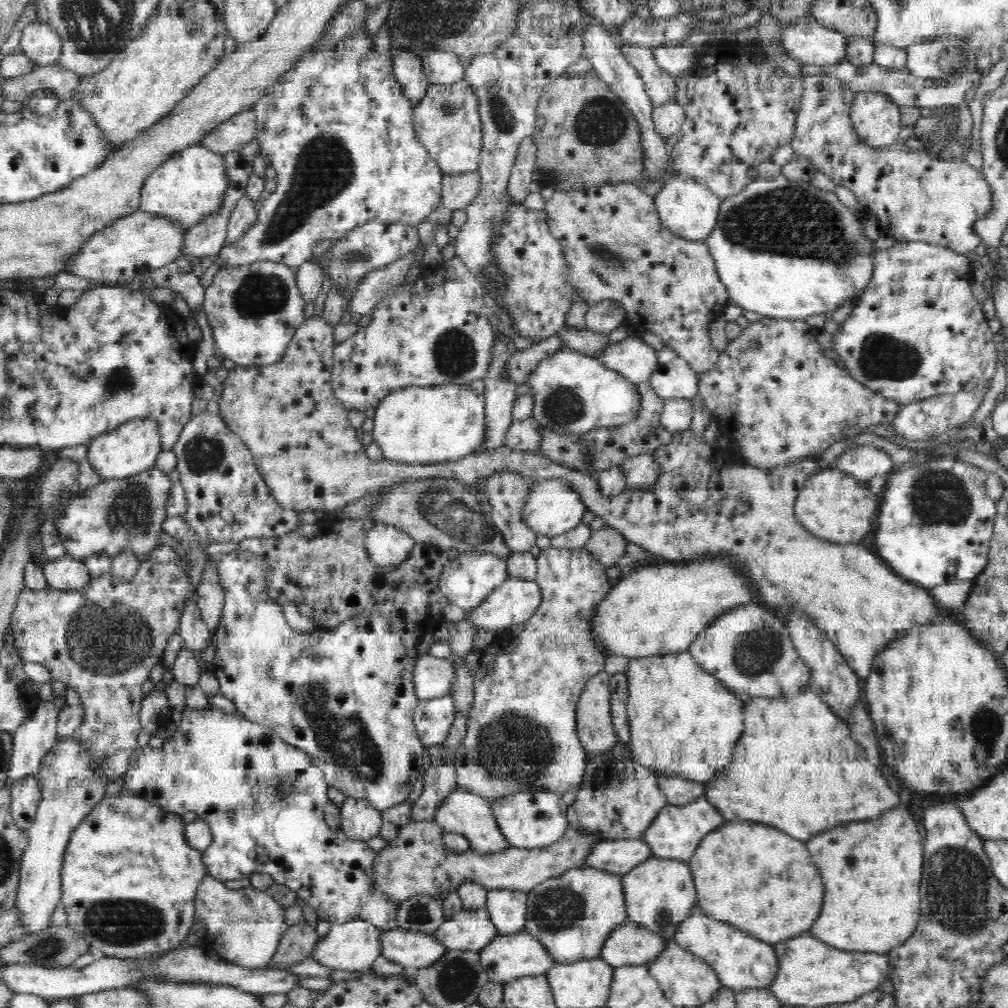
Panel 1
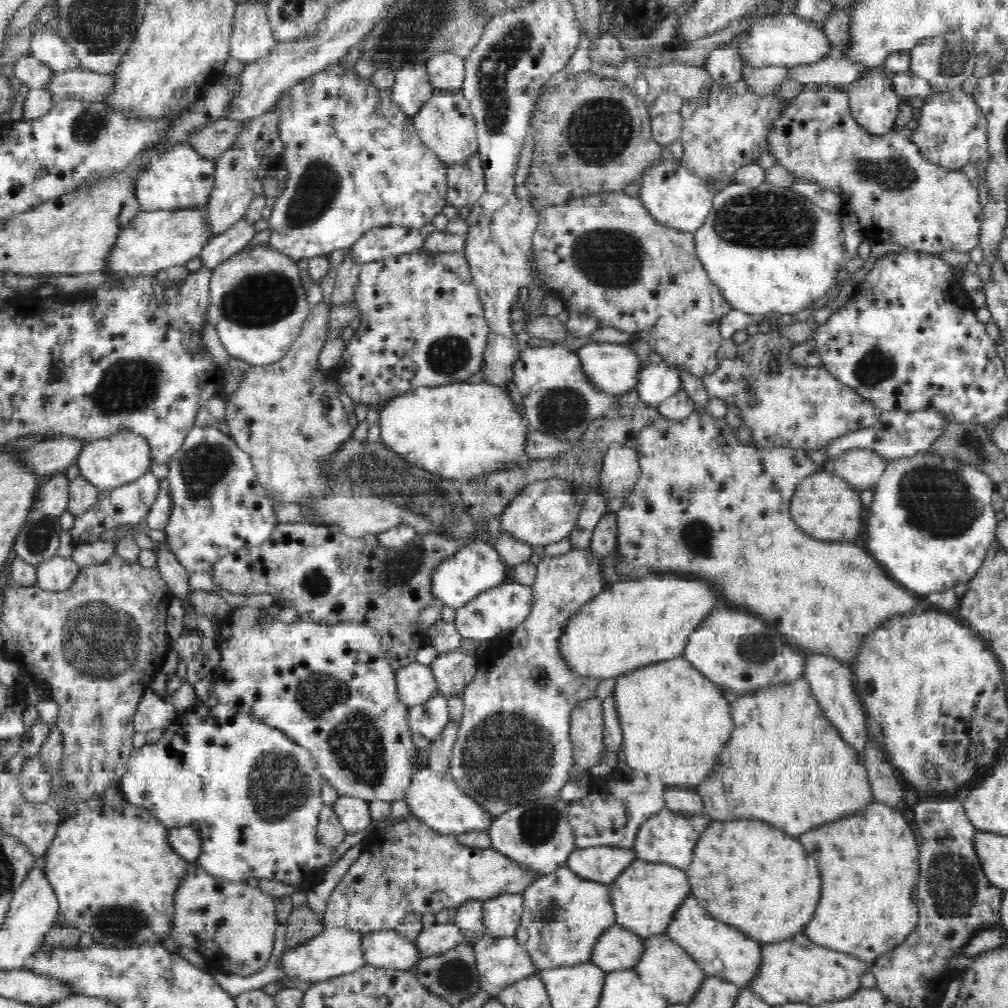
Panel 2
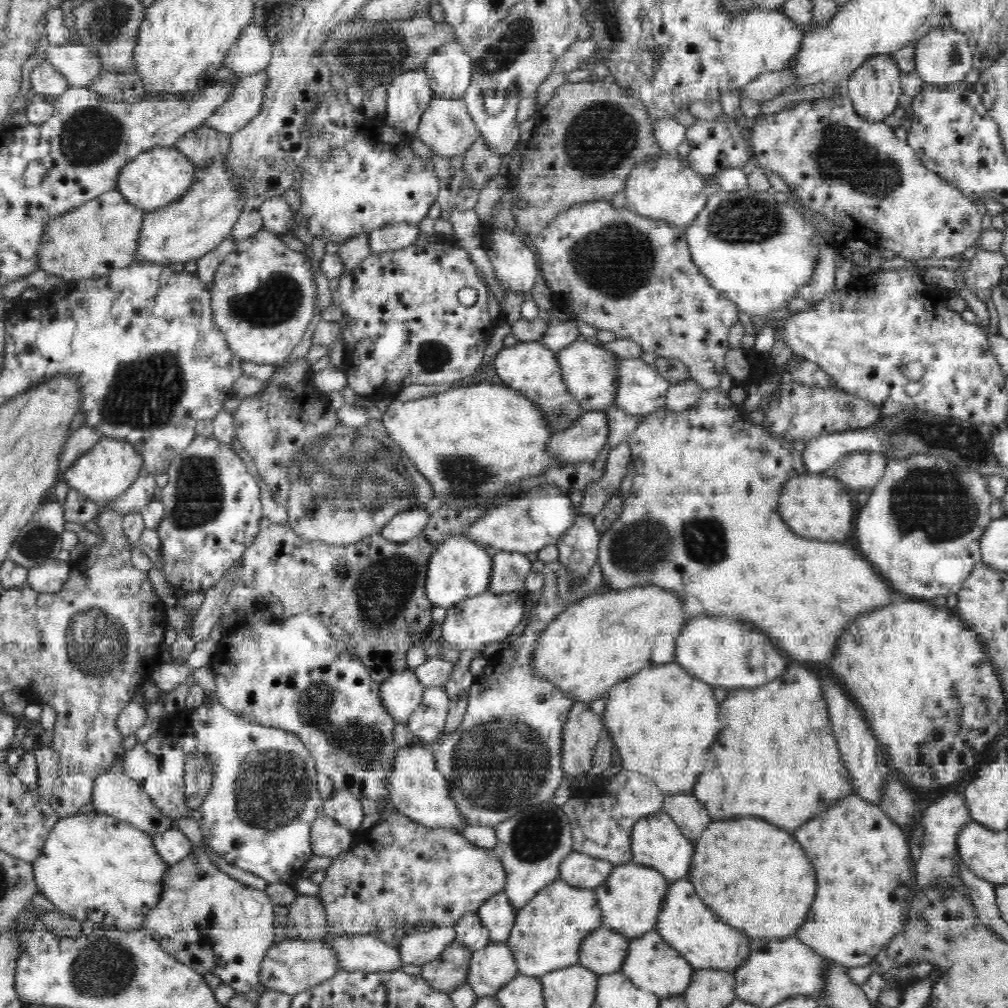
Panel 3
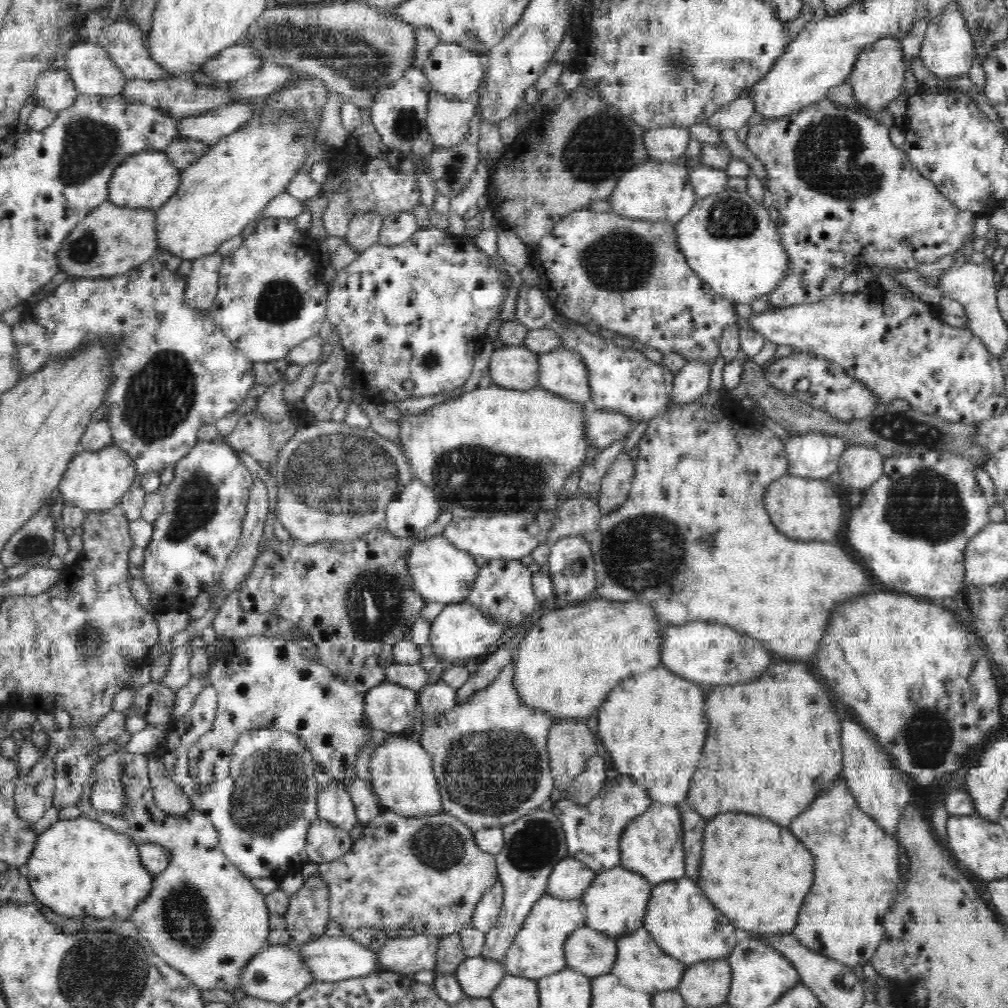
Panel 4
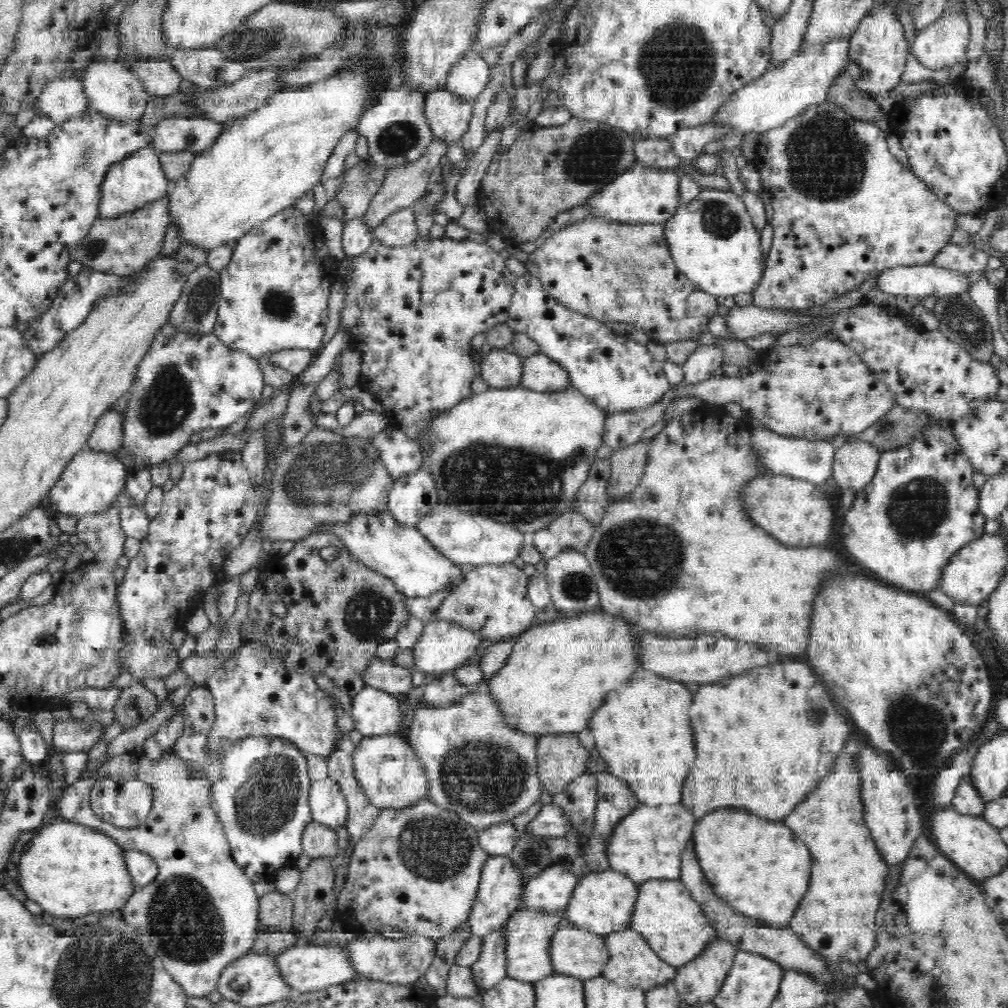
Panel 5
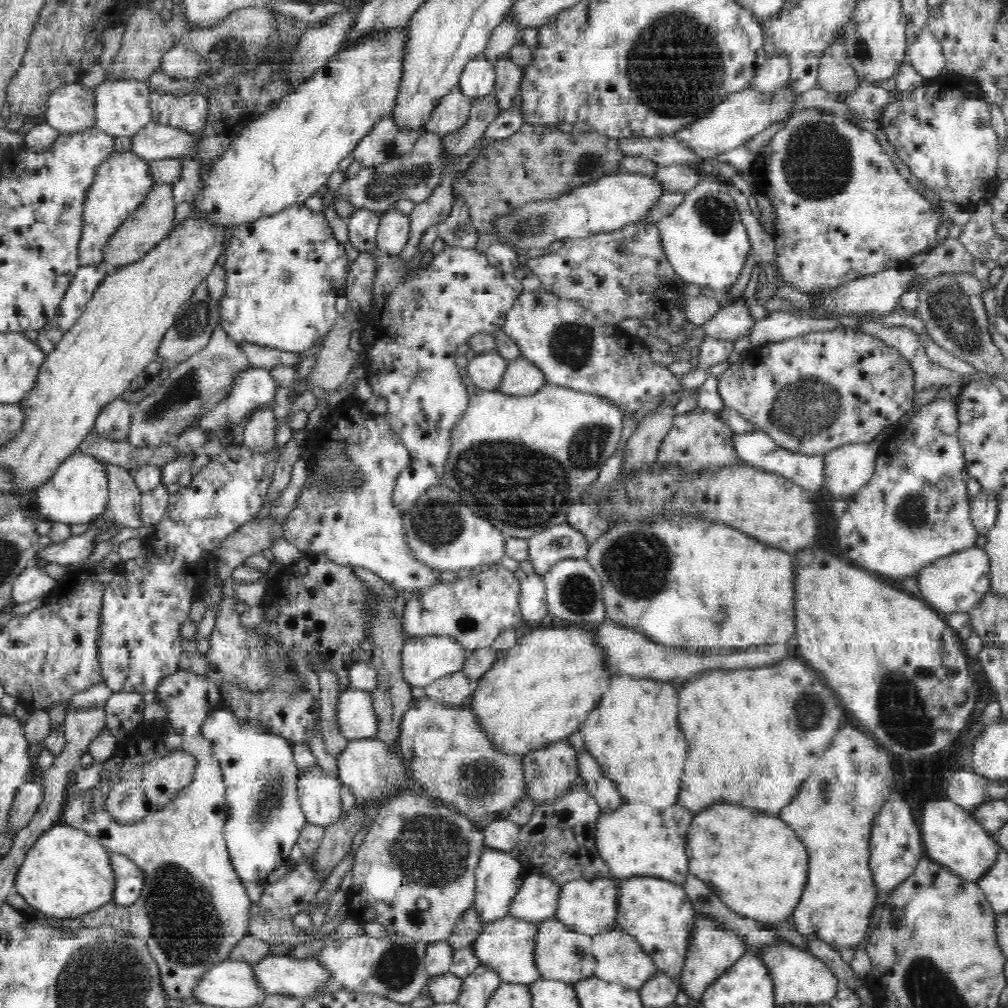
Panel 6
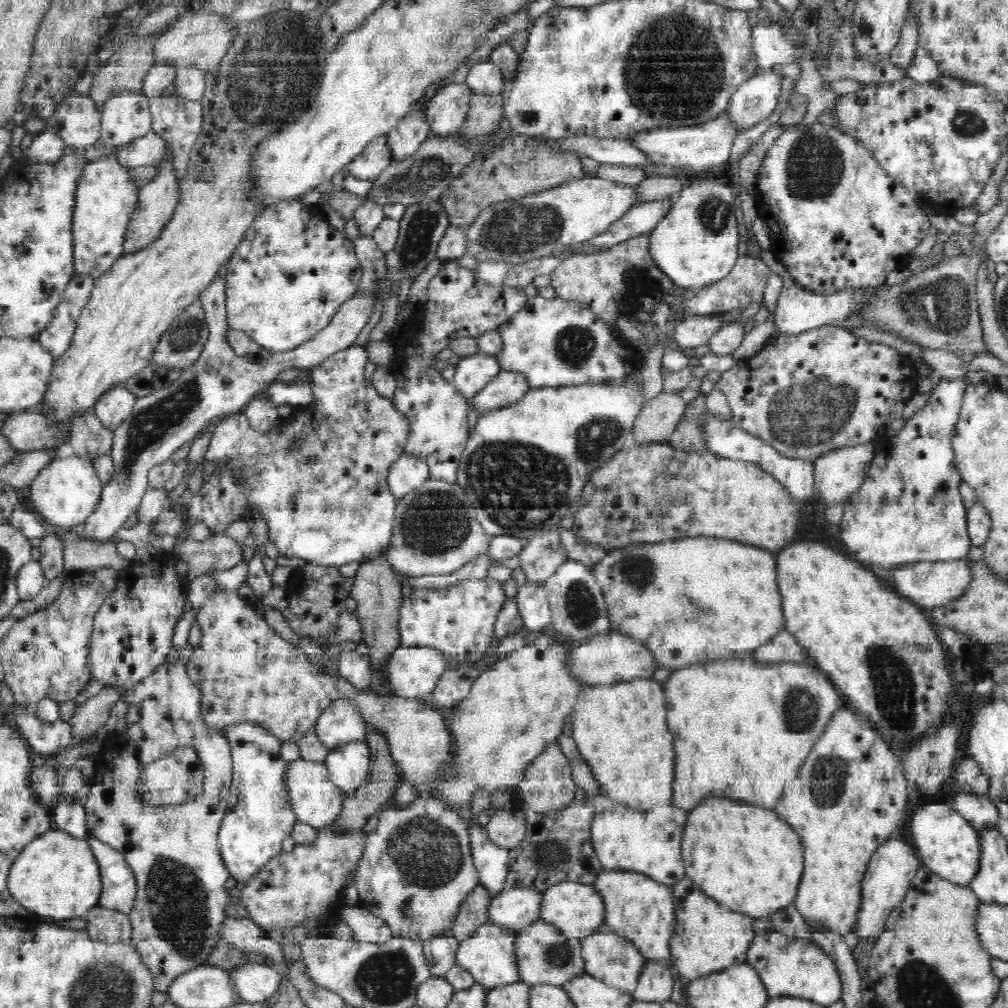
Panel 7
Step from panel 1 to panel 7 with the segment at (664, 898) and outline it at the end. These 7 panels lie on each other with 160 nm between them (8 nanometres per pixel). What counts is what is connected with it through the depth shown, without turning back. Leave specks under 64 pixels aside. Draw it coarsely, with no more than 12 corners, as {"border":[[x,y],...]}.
{"border":[[564,881],[543,894],[540,920],[572,938],[604,927],[596,886]]}

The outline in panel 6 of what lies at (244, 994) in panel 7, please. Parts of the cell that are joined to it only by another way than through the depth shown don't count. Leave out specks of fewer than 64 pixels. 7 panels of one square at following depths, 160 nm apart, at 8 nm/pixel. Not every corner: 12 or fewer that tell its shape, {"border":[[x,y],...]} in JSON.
{"border":[[266,955],[253,966],[267,995],[311,997],[332,982],[320,959]]}

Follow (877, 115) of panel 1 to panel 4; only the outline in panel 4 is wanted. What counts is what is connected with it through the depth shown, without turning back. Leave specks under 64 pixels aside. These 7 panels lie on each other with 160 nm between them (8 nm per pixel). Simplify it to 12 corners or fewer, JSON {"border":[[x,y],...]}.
{"border":[[901,41],[859,54],[847,80],[860,108],[882,112],[903,93]]}

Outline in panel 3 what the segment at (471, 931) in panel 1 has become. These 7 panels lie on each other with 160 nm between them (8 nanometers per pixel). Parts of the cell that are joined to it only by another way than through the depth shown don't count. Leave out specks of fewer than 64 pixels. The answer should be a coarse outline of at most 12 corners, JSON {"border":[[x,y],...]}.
{"border":[[451,926],[408,934],[398,949],[403,964],[424,966],[456,938]]}

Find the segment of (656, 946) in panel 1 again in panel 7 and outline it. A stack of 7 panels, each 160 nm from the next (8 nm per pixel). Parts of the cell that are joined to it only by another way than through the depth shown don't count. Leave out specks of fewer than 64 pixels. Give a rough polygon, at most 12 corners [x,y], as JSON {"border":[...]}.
{"border":[[538,920],[516,938],[520,980],[563,986],[585,972],[582,939]]}

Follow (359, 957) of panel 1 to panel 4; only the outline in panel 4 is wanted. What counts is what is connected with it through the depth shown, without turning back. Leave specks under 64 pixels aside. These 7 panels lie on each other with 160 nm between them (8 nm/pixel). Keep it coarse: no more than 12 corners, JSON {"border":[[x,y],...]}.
{"border":[[298,946],[262,948],[238,986],[285,1003],[312,984]]}

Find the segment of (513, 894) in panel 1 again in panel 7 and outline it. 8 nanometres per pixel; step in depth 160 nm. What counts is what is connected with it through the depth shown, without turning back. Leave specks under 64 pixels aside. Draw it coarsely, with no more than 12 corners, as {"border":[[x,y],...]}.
{"border":[[469,825],[471,855],[490,898],[506,890],[509,849]]}

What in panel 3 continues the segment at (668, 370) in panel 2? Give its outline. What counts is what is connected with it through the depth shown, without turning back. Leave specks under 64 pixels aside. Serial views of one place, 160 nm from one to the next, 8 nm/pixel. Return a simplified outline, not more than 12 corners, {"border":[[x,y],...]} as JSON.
{"border":[[641,358],[620,360],[612,404],[632,416],[666,406],[671,382]]}

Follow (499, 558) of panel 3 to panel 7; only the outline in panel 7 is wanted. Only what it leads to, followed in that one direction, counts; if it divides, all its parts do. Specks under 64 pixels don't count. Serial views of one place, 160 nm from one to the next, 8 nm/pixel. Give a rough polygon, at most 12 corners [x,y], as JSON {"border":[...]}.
{"border":[[488,577],[413,589],[404,646],[480,661],[509,601]]}

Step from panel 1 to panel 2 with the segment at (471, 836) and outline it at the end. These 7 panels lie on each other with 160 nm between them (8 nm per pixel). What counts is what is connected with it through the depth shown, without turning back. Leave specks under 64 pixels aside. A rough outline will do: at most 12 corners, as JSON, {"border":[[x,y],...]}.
{"border":[[414,771],[410,815],[442,834],[494,820],[447,772]]}

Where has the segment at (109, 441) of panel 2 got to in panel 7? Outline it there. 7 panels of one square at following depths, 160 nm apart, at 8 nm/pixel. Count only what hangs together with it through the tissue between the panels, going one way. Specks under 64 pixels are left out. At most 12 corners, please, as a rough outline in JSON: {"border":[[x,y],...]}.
{"border":[[87,456],[54,458],[29,484],[44,522],[84,523],[103,482]]}

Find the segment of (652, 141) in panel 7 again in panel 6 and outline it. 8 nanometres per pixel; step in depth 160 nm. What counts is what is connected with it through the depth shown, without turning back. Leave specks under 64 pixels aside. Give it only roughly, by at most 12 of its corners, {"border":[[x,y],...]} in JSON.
{"border":[[747,87],[672,136],[698,161],[790,118],[798,91]]}

